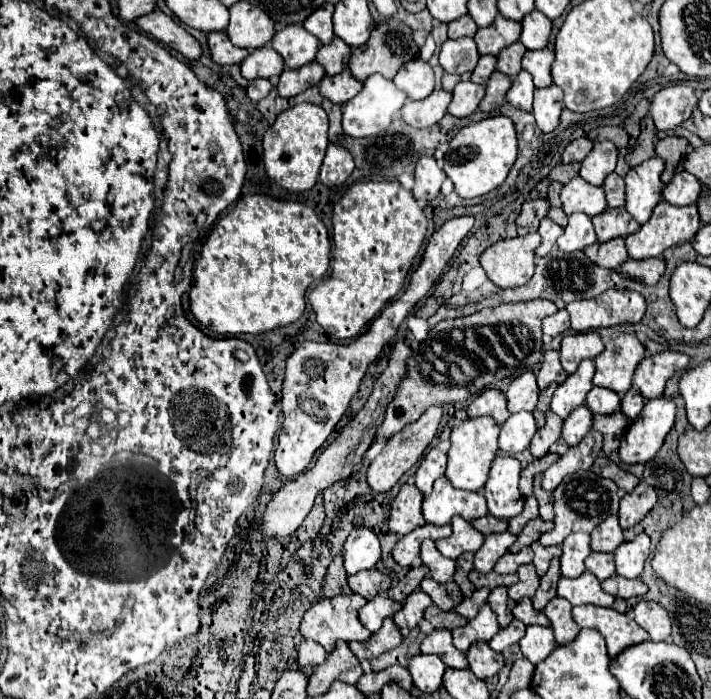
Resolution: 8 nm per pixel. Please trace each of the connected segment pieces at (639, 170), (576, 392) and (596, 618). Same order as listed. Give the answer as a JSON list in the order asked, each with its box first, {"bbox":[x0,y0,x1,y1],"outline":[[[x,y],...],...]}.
[{"bbox":[626,157,664,225],"outline":[[[660,157],[646,159],[638,167],[632,167],[626,181],[626,211],[642,225],[650,219],[654,205],[662,199],[664,183],[660,181],[660,173],[664,171],[664,161]]]},{"bbox":[550,359,594,417],"outline":[[[584,359],[576,373],[568,375],[564,383],[558,385],[558,389],[552,395],[550,401],[550,409],[558,415],[558,417],[568,417],[578,405],[584,405],[586,401],[586,393],[594,387],[592,385],[592,377],[594,377],[594,363],[590,359]]]},{"bbox":[572,605,648,657],"outline":[[[578,605],[572,609],[572,619],[578,627],[590,627],[600,631],[606,639],[610,657],[616,657],[622,649],[648,639],[648,633],[634,619],[608,607]]]}]

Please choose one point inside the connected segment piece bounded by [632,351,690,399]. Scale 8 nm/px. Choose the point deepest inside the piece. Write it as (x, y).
(653, 372)

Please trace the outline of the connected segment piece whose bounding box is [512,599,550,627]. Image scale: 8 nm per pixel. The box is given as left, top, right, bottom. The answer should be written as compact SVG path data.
M522 599L518 601L518 605L512 609L514 617L520 619L524 625L542 625L542 627L550 627L550 621L548 617L542 613L542 611L536 611L532 607L532 601L530 599Z

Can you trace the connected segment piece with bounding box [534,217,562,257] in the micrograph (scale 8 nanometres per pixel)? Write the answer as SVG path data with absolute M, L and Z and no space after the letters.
M544 217L544 219L540 221L538 233L540 233L540 237L542 237L542 243L536 247L534 253L536 253L538 257L542 257L542 255L546 255L546 253L556 245L556 239L562 235L562 227L554 225L554 221L550 221L548 217Z

